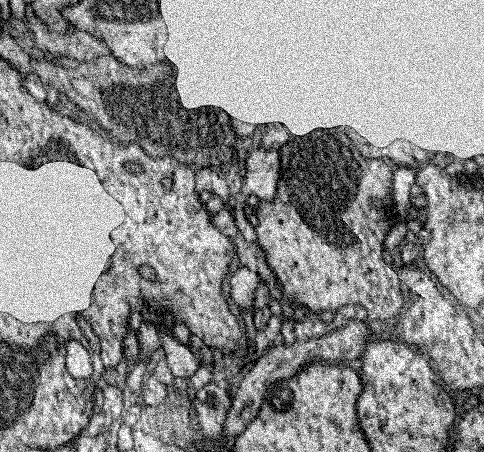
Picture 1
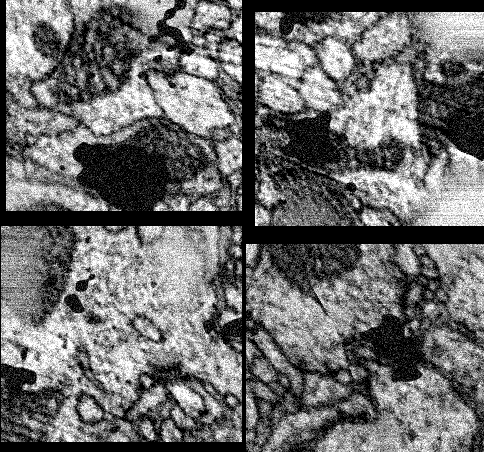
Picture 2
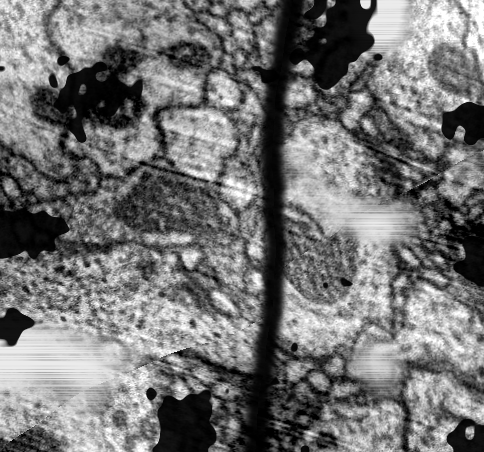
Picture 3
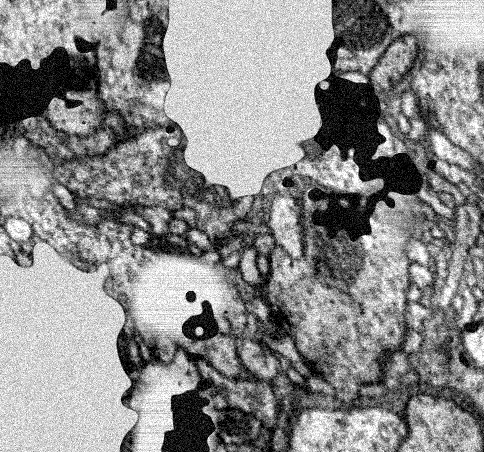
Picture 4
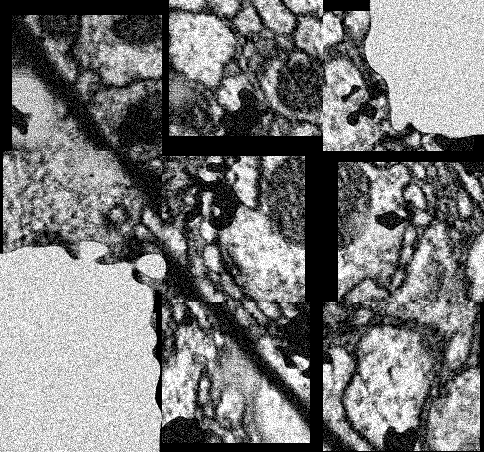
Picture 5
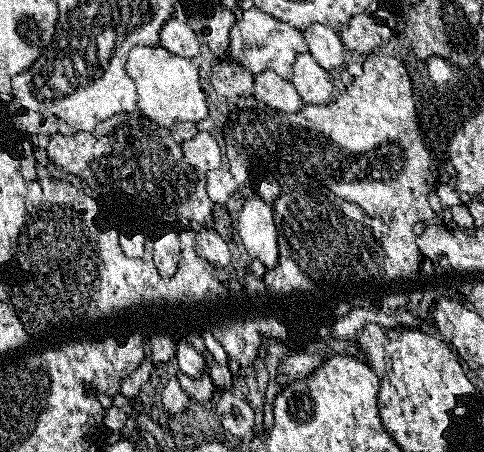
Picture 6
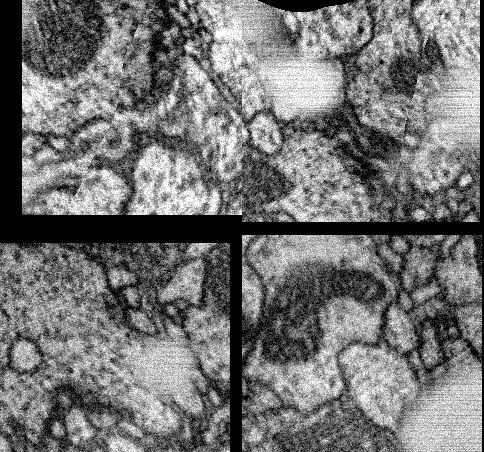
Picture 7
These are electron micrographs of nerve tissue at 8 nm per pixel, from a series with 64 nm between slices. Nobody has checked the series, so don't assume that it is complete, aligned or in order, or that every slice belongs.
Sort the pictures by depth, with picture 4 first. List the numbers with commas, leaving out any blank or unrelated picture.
4, 5, 3, 7, 1, 2, 6

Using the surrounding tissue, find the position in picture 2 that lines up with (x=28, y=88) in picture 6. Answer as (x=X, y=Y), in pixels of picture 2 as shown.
(x=43, y=94)

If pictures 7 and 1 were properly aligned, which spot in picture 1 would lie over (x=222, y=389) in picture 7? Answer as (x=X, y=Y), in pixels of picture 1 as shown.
(x=282, y=293)

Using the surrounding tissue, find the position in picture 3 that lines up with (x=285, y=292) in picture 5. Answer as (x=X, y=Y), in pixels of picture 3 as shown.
(x=333, y=351)

